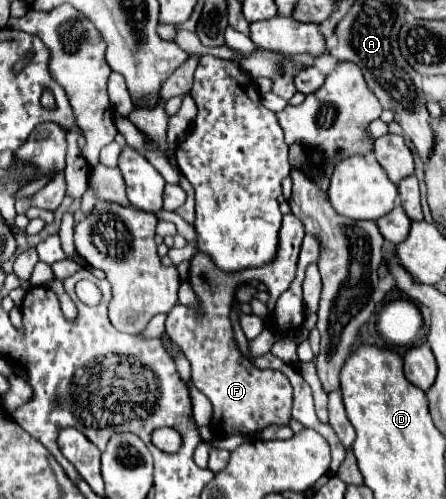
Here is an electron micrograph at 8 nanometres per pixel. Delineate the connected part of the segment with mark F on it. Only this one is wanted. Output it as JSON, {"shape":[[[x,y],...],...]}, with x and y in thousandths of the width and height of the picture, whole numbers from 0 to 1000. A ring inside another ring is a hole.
{"shape":[[[655,427],[637,431],[632,459],[628,459],[628,491],[623,515],[610,531],[587,539],[552,539],[543,547],[498,547],[484,539],[475,519],[457,507],[444,507],[426,523],[426,571],[448,603],[448,619],[430,619],[422,611],[395,611],[372,639],[372,667],[404,691],[408,707],[422,715],[430,731],[430,764],[448,788],[457,788],[480,816],[475,836],[475,864],[484,876],[507,876],[498,860],[498,844],[520,844],[529,864],[543,872],[578,868],[601,852],[646,852],[650,820],[655,820],[655,772],[646,756],[628,743],[583,743],[565,723],[543,723],[543,707],[534,703],[529,675],[516,641],[516,621],[529,579],[565,559],[583,559],[596,575],[605,599],[599,615],[612,623],[619,599],[650,575],[664,547],[668,507],[682,479],[682,451],[673,439],[655,435]],[[637,463],[637,471],[632,471]],[[610,547],[610,559],[601,559]]]}

